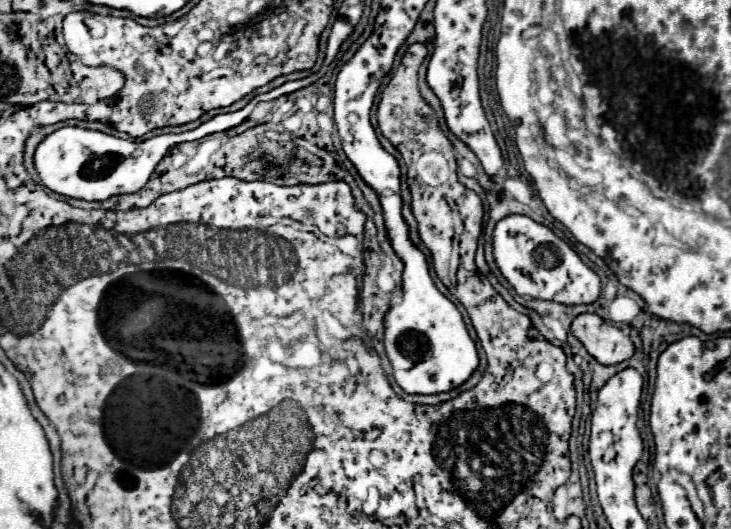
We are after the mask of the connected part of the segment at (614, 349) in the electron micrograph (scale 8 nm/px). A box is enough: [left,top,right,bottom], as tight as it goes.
[572,314,634,364]

